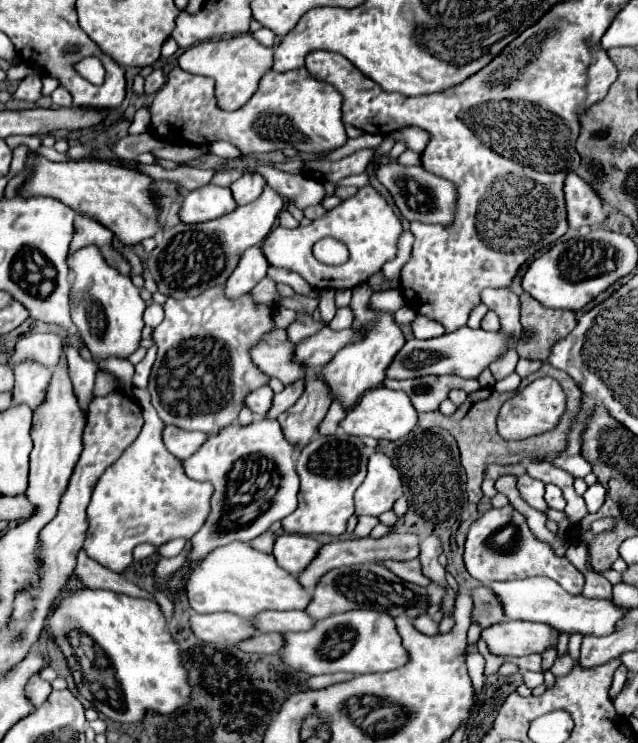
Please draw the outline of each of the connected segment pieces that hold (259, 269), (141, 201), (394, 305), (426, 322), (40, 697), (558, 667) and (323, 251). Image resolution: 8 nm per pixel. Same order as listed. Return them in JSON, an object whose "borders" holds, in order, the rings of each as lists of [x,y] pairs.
{"borders":[[[[254,246],[246,250],[236,266],[236,270],[230,274],[228,282],[224,284],[224,294],[228,298],[240,298],[242,294],[248,294],[268,272],[268,260],[262,254],[260,246]]],[[[28,152],[26,168],[30,170],[30,176],[26,182],[18,188],[18,196],[32,198],[32,196],[48,196],[64,202],[78,214],[88,214],[96,218],[102,226],[108,226],[112,234],[120,240],[124,246],[140,244],[144,238],[154,236],[160,230],[158,224],[158,210],[154,206],[154,200],[148,192],[148,186],[152,178],[122,168],[114,164],[104,164],[98,160],[84,160],[84,162],[68,162],[58,164],[50,162],[44,156],[38,156],[34,152]]],[[[386,290],[386,292],[374,292],[370,306],[374,310],[386,310],[386,312],[396,312],[398,308],[402,308],[404,302],[404,294],[402,290]]],[[[417,313],[412,322],[412,332],[416,338],[434,338],[444,334],[445,329],[439,322]]],[[[38,675],[32,676],[26,685],[26,695],[34,708],[42,706],[42,702],[48,698],[48,694],[52,692],[50,682],[42,680]]],[[[565,654],[561,657],[557,657],[553,666],[550,669],[550,672],[554,674],[554,676],[564,676],[570,672],[570,670],[574,666],[573,659],[569,656],[569,654]]],[[[322,238],[314,244],[314,256],[324,264],[342,264],[348,260],[348,250],[334,238]]]]}

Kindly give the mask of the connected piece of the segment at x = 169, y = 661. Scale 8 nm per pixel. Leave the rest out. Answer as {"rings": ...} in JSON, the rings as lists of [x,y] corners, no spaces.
{"rings":[[[82,586],[70,590],[60,600],[48,618],[46,632],[68,660],[68,668],[80,696],[90,700],[94,708],[110,720],[140,722],[148,710],[154,710],[158,714],[172,714],[182,708],[184,702],[188,702],[190,686],[186,682],[186,670],[182,668],[178,644],[166,632],[166,620],[154,600],[132,598],[126,594]]]}

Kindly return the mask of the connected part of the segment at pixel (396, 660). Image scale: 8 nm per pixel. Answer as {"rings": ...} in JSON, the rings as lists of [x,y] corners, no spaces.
{"rings":[[[348,610],[322,618],[306,632],[286,632],[284,646],[280,652],[282,662],[310,676],[332,674],[332,672],[352,672],[352,674],[374,674],[388,672],[406,664],[408,654],[402,648],[402,640],[396,632],[390,614],[376,610]]]}

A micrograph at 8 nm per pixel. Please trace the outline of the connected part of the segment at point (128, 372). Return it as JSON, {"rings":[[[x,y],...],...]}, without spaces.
{"rings":[[[82,348],[82,352],[80,352],[84,359],[95,361],[99,368],[102,370],[106,370],[120,378],[124,386],[132,386],[132,377],[134,375],[134,366],[127,359],[118,359],[118,358],[108,358],[108,360],[96,360],[92,358],[92,355],[86,348]]]}

